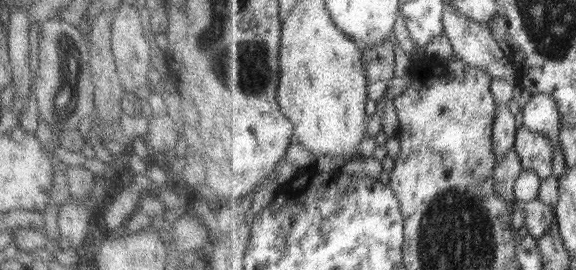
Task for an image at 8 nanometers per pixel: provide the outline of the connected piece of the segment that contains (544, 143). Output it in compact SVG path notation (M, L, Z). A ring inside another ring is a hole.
M522 123L514 147L524 170L536 172L542 180L553 175L553 141L548 136L533 132Z

